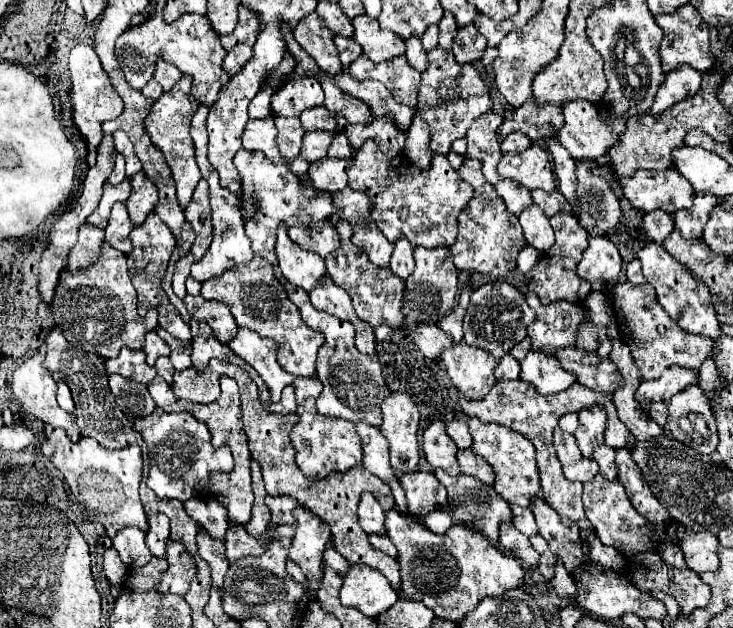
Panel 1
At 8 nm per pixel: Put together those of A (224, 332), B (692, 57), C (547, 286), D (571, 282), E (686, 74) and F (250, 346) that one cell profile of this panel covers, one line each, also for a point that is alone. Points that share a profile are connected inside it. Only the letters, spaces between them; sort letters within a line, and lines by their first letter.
A
B
C D
E
F

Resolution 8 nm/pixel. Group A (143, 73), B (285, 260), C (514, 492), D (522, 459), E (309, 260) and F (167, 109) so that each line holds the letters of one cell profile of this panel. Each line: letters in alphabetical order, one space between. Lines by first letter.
A
B E
C D
F

